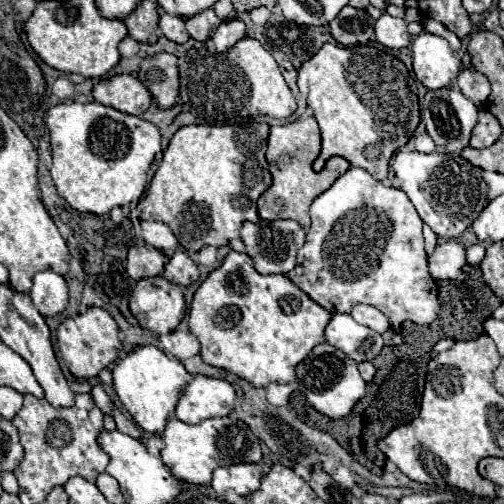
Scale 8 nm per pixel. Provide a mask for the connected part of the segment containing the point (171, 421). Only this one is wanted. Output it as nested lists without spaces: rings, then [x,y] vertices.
[[[168,417],[168,423],[162,431],[162,439],[166,443],[166,447],[162,449],[164,465],[170,467],[174,477],[194,485],[208,485],[212,481],[212,471],[220,465],[244,461],[258,463],[262,459],[258,437],[248,429],[244,421],[232,417],[212,417],[196,425],[182,423],[176,417]]]

